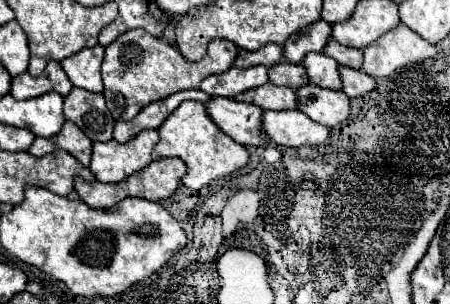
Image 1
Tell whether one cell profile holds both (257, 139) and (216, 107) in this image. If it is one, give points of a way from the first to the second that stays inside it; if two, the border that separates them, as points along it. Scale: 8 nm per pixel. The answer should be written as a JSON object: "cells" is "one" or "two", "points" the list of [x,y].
{"cells":"one","points":[[242,135]]}

